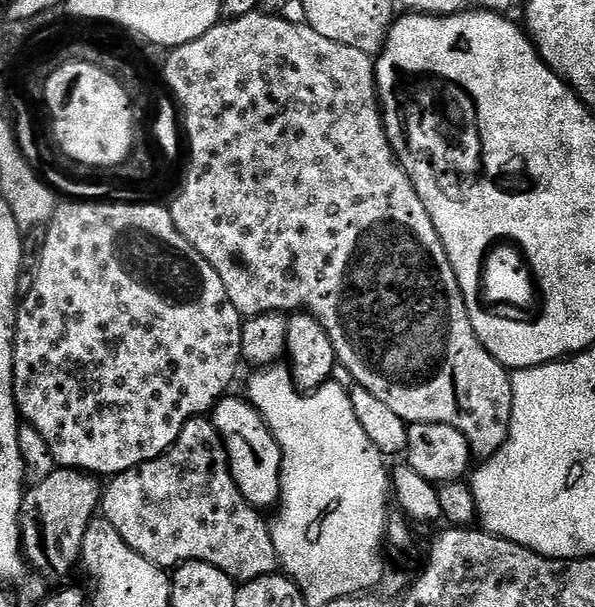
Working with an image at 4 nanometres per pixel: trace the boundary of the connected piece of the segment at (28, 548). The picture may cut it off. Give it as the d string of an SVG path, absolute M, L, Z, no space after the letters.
M56 469L40 485L22 496L22 554L42 575L66 575L82 558L82 542L88 525L99 514L103 488L89 473Z

